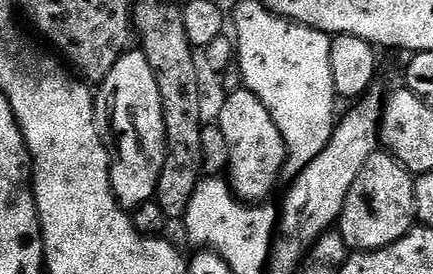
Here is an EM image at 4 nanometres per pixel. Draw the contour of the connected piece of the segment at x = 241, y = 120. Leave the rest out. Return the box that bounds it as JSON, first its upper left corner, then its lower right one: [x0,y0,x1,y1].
[217,87,289,205]

